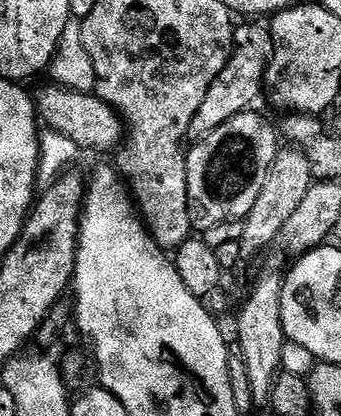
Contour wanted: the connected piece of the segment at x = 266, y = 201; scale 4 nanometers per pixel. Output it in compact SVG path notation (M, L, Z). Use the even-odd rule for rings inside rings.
M283 147L276 153L273 166L265 177L265 184L253 210L243 220L243 233L240 245L242 257L250 261L259 251L278 240L279 233L290 215L297 211L298 204L304 199L306 192L313 183L308 157L297 147Z

